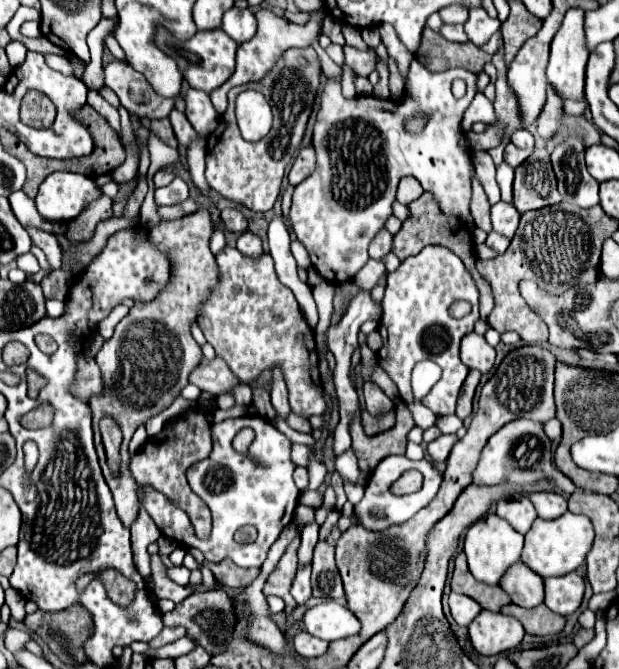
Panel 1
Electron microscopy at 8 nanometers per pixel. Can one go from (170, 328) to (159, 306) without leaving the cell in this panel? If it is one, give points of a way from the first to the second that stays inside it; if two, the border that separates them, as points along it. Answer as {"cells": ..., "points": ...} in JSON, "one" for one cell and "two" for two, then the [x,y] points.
{"cells":"one","points":[[165,315]]}

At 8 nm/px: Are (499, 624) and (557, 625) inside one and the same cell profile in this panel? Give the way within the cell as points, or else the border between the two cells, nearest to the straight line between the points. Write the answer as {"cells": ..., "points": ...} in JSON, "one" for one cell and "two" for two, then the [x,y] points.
{"cells":"two","points":[[501,612],[504,615],[509,615],[518,619],[518,621],[524,626],[525,634],[527,636]]}

